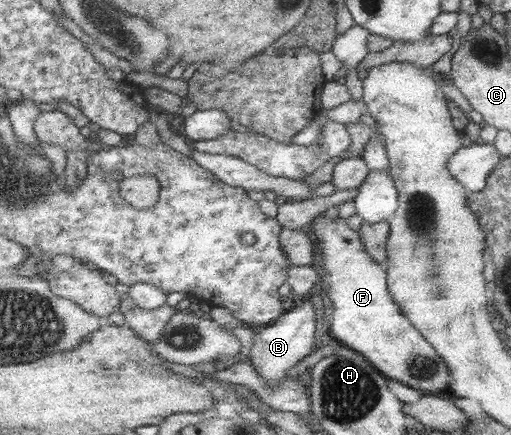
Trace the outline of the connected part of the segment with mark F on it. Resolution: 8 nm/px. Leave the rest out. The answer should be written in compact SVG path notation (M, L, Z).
M323 213L317 215L308 230L315 239L316 250L321 248L321 265L324 268L323 295L333 306L334 313L330 321L330 333L341 345L355 350L370 362L387 378L395 379L401 384L421 390L425 394L435 391L451 392L449 380L452 377L445 358L437 352L431 342L412 324L397 302L393 299L388 285L388 263L377 263L375 257L367 253L359 231L351 229L345 218L325 218Z

